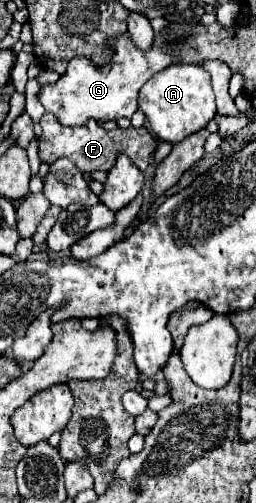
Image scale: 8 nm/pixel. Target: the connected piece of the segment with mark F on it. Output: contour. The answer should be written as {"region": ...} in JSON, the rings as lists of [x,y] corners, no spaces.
{"region":[[[45,113],[41,119],[43,135],[39,137],[39,159],[47,165],[53,165],[59,157],[69,157],[75,161],[77,169],[81,173],[93,173],[93,171],[109,171],[115,165],[115,159],[125,153],[133,159],[133,163],[145,171],[151,153],[157,149],[155,137],[147,131],[147,127],[127,127],[127,129],[103,129],[97,121],[87,121],[87,125],[81,127],[63,127],[57,123],[57,119],[51,113]]]}

